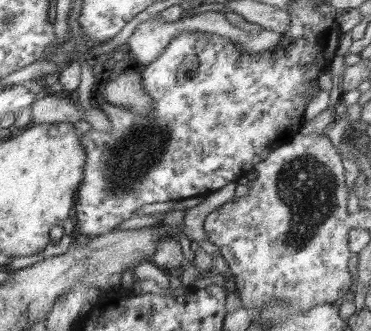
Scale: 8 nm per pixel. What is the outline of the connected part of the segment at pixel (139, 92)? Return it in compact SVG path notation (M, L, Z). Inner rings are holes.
M134 67L126 70L116 80L105 81L100 92L104 102L131 109L138 114L148 112L152 104L152 99L145 92L141 74Z

